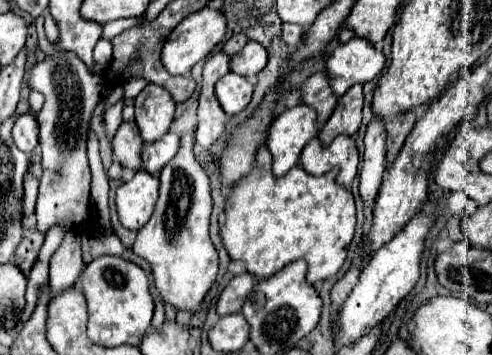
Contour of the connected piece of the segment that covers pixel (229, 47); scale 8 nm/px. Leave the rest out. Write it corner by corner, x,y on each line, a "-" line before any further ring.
234,35
234,37
230,37
230,39
222,45
222,51
224,51
228,57
232,57
232,55
236,55
246,43
248,43
248,39
246,39
244,35

